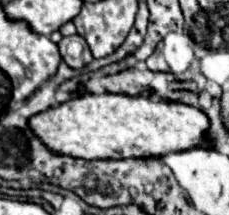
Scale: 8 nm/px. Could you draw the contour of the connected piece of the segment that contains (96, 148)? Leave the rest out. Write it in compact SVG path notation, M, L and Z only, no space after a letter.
M85 94L71 98L63 104L57 104L51 110L45 110L43 114L35 114L35 118L27 122L27 126L31 126L33 134L53 154L97 160L97 158L157 158L161 154L193 148L203 142L205 130L209 128L209 120L199 108L179 102L149 100L147 96L125 96L125 94Z

